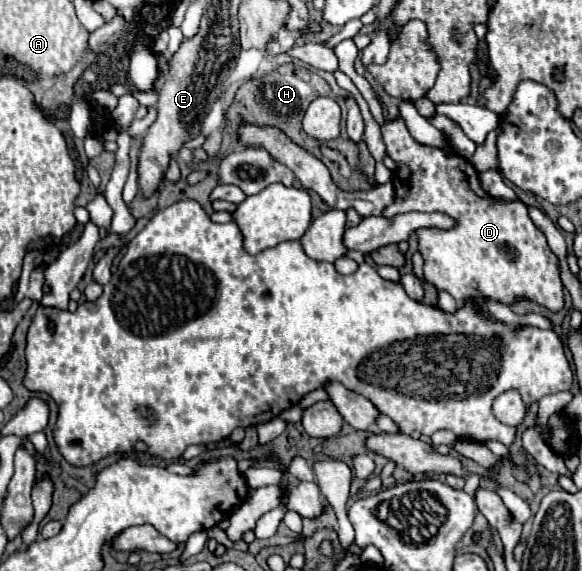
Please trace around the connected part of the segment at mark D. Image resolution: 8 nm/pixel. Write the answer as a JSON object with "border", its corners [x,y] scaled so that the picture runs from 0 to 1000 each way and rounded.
{"border":[[[610,74],[579,77],[576,95],[582,98],[586,126],[593,126],[610,144],[610,151],[631,175],[641,207],[655,221],[665,266],[686,291],[679,301],[679,312],[675,312],[679,336],[682,336],[679,357],[672,357],[658,378],[675,382],[675,378],[682,378],[682,371],[716,368],[716,371],[761,371],[761,375],[771,375],[775,382],[789,382],[789,403],[727,403],[727,410],[716,410],[720,413],[720,441],[730,455],[727,476],[730,476],[734,494],[744,497],[751,508],[771,511],[789,532],[809,529],[816,536],[816,543],[833,543],[837,525],[854,525],[861,532],[881,532],[888,522],[902,522],[902,525],[936,536],[947,546],[960,546],[971,532],[967,497],[964,497],[964,483],[960,483],[960,455],[947,441],[947,434],[936,420],[936,410],[912,389],[902,357],[844,347],[826,329],[816,294],[799,277],[792,277],[785,270],[768,270],[765,263],[747,263],[741,256],[720,256],[720,249],[713,249],[706,242],[692,210],[675,210],[672,217],[662,217],[658,214],[658,186],[655,186],[648,165],[641,161],[637,147],[631,144],[631,137],[610,130],[610,119],[607,119],[607,109],[613,102]]]}

